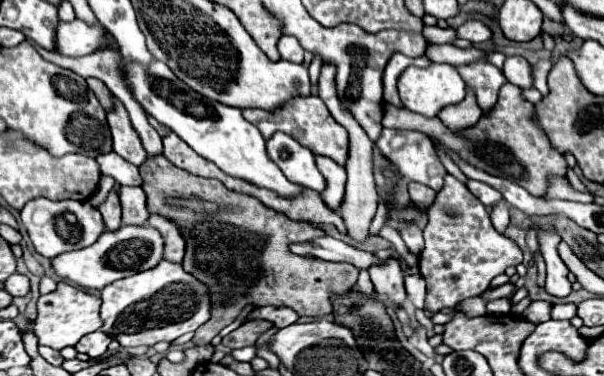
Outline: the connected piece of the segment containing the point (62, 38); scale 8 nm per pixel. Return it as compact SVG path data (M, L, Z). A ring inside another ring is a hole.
M76 19L72 23L58 23L56 29L56 49L68 57L82 57L94 53L98 47L108 43L108 35L102 29L90 27Z

